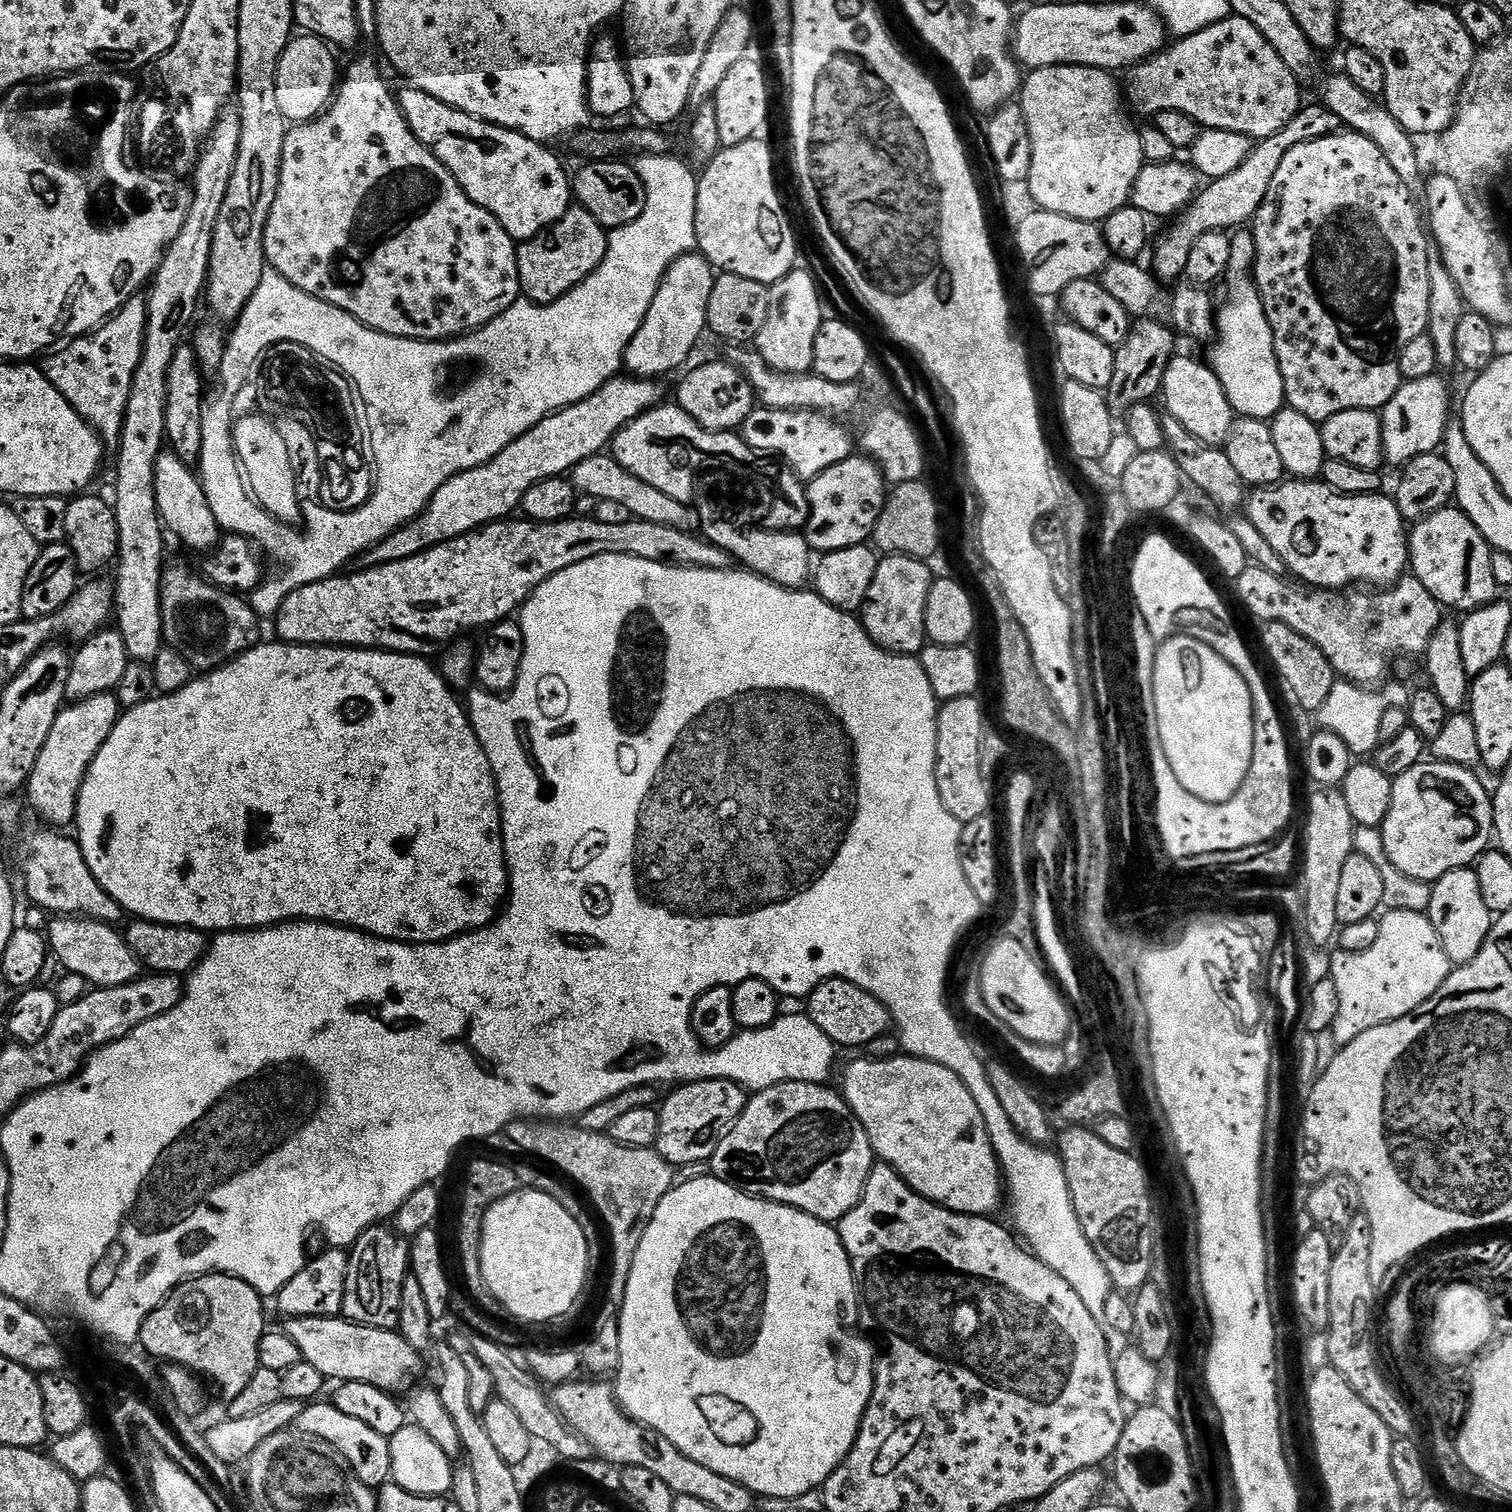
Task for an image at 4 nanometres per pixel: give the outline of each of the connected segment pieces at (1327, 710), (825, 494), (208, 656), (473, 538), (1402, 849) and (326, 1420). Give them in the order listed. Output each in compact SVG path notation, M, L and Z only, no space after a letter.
M1337 681L1330 692L1330 697L1320 708L1318 719L1325 731L1334 732L1346 742L1353 755L1371 755L1381 744L1380 724L1384 713L1390 708L1405 708L1411 700L1411 689L1404 685L1391 681L1389 686L1381 688L1367 688L1351 683L1349 681Z
M853 454L830 466L807 485L808 523L806 535L813 553L825 554L864 544L876 529L884 509L886 481L875 460Z
M165 567L164 580L160 583L160 601L165 641L172 646L192 644L186 648L186 655L193 669L201 673L207 674L214 668L220 668L261 643L262 620L251 603L243 595L209 584L199 571Z
M509 518L497 520L491 524L485 524L483 528L475 532L468 532L453 540L447 540L445 544L439 544L433 548L427 548L422 554L405 560L395 560L389 564L378 564L374 568L364 568L360 572L349 571L347 574L337 574L328 580L319 580L310 586L302 586L294 590L282 602L282 606L276 611L274 623L276 632L285 644L318 644L321 646L339 646L341 648L358 648L361 650L383 650L385 652L407 652L409 656L423 656L432 658L432 655L443 653L457 639L459 632L468 632L471 628L487 629L497 624L499 620L507 620L513 615L533 592L543 589L548 579L570 566L578 566L578 562L586 562L586 558L598 558L602 554L622 554L634 558L646 558L646 562L658 562L669 564L671 568L709 568L710 570L725 570L729 567L730 557L718 546L714 546L709 540L697 534L695 531L674 530L674 526L661 526L658 522L646 522L633 518L630 522L611 523L602 522L595 518L569 518L558 522L535 523L527 518Z
M1437 759L1431 763L1418 763L1393 779L1390 810L1380 837L1386 858L1402 874L1435 882L1451 871L1475 865L1493 843L1494 825L1492 796L1473 769Z
M312 1402L305 1407L298 1421L299 1431L333 1444L366 1487L373 1490L383 1488L392 1480L389 1437L378 1434L378 1430L370 1430L370 1426L366 1426L366 1422L358 1422L358 1418L349 1418L347 1414L342 1414L342 1410L338 1410L330 1402L320 1403Z

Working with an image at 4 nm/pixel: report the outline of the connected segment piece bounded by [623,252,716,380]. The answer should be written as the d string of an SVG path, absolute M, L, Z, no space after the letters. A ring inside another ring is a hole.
M691 252L671 264L656 291L643 325L627 347L625 369L639 379L661 379L660 376L678 369L707 331L706 309L716 277L715 269L704 256Z

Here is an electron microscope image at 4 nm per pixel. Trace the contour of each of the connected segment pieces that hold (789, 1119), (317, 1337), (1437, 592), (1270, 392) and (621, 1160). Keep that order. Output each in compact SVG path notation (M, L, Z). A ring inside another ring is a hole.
M786 1082L775 1084L766 1090L755 1093L749 1099L748 1104L742 1110L731 1130L718 1142L718 1150L714 1150L710 1161L711 1175L717 1176L722 1182L733 1184L741 1192L747 1192L750 1196L758 1196L762 1200L773 1200L775 1204L787 1204L789 1208L796 1208L800 1212L810 1214L814 1218L825 1222L839 1222L846 1214L850 1214L858 1206L858 1202L864 1199L864 1187L868 1181L868 1175L874 1163L872 1143L858 1118L850 1110L843 1095L839 1091L831 1092L824 1084L807 1084L806 1082Z
M297 1316L285 1319L282 1331L286 1333L298 1346L300 1359L303 1363L315 1366L318 1371L329 1381L343 1382L366 1382L370 1386L378 1386L378 1390L393 1394L408 1394L417 1387L416 1375L420 1372L421 1353L406 1342L406 1338L400 1336L399 1331L387 1328L368 1328L365 1324L353 1324L340 1316L319 1316L318 1318L298 1318Z
M1449 506L1430 514L1430 518L1417 520L1411 525L1408 537L1408 558L1410 561L1411 575L1416 577L1430 594L1445 609L1457 608L1460 614L1467 614L1476 611L1478 608L1485 608L1497 599L1498 585L1494 578L1494 566L1492 565L1493 547L1486 542L1484 535L1466 518L1466 514L1460 511L1459 507Z
M1239 229L1233 236L1227 232L1207 232L1194 242L1194 250L1190 250L1190 259L1184 267L1184 276L1197 286L1212 286L1227 268L1232 274L1248 273L1248 277L1233 278L1228 302L1217 311L1217 335L1210 366L1222 382L1237 415L1271 421L1285 407L1285 383L1282 382L1274 350L1273 328L1266 318L1265 306L1255 281L1249 276L1255 260L1256 243L1251 231Z
M521 1118L513 1120L506 1129L506 1137L516 1148L521 1148L524 1152L529 1152L532 1156L537 1156L545 1165L551 1166L557 1173L563 1174L587 1199L592 1199L591 1207L595 1215L602 1221L606 1229L606 1236L612 1239L610 1244L610 1260L612 1256L612 1281L608 1284L608 1301L605 1302L603 1311L605 1313L620 1313L620 1307L626 1298L626 1286L630 1282L630 1270L634 1266L634 1254L638 1254L638 1246L642 1242L642 1234L646 1226L652 1221L654 1210L658 1210L658 1202L674 1186L672 1180L673 1165L662 1159L657 1154L655 1147L650 1148L631 1148L622 1146L614 1142L612 1137L602 1132L591 1132L579 1126L567 1128L564 1122L537 1122L532 1118Z

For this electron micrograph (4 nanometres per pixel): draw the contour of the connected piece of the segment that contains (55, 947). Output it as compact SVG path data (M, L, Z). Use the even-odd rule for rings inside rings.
M56 916L46 927L51 955L60 959L64 972L78 974L97 989L125 986L142 976L142 965L133 954L127 939L115 927L78 916Z

